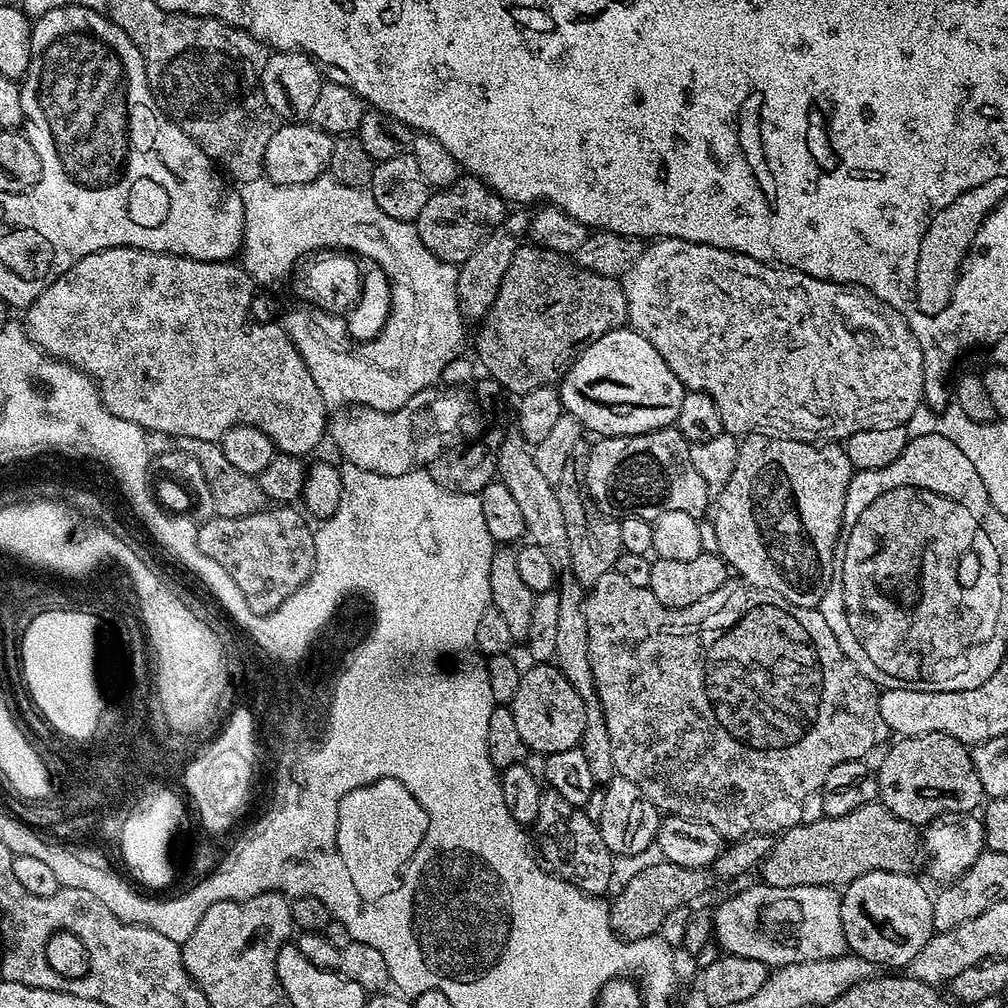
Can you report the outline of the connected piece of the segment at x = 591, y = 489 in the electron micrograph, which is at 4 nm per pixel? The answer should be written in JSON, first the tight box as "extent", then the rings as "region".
{"extent":[582,426,710,521],"region":[[[673,426],[637,436],[606,436],[595,441],[582,468],[587,495],[612,518],[637,516],[654,521],[666,510],[682,510],[700,518],[710,508],[710,493],[702,474],[690,462],[692,445]]]}

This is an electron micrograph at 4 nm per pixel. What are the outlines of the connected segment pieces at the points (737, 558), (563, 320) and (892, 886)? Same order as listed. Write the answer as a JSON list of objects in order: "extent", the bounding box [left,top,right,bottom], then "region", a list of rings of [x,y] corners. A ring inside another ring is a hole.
[{"extent":[712,432,854,609],"region":[[[754,432],[743,437],[739,441],[739,446],[734,474],[730,474],[730,482],[726,482],[726,486],[714,500],[716,517],[712,520],[712,528],[716,531],[715,551],[725,560],[729,569],[739,579],[754,585],[755,588],[763,588],[765,592],[777,592],[778,595],[789,600],[794,606],[819,609],[822,598],[832,581],[832,573],[838,568],[838,541],[840,540],[840,528],[844,524],[846,490],[854,475],[850,458],[846,458],[843,447],[836,442],[816,443],[806,440],[790,440],[763,432]]]},{"extent":[475,242,627,394],"region":[[[524,242],[517,247],[506,270],[506,278],[502,278],[494,306],[490,306],[483,320],[479,321],[475,355],[478,360],[480,355],[480,360],[488,371],[485,373],[497,380],[505,393],[523,394],[555,385],[584,349],[598,342],[602,334],[610,334],[610,330],[623,328],[627,324],[626,294],[623,283],[617,277],[594,274],[578,267],[575,259],[554,250],[540,248],[531,242]]]},{"extent":[840,870,934,970],"region":[[[874,870],[870,874],[862,874],[858,878],[854,878],[843,889],[840,897],[840,917],[842,918],[842,930],[844,931],[844,942],[849,953],[866,958],[877,966],[883,966],[888,970],[904,970],[914,958],[914,954],[918,954],[918,950],[922,950],[922,946],[926,946],[926,942],[930,942],[930,938],[934,934],[934,910],[932,909],[932,896],[930,892],[924,889],[924,884],[920,880],[915,880],[915,875],[906,872],[883,872],[882,870]]]}]

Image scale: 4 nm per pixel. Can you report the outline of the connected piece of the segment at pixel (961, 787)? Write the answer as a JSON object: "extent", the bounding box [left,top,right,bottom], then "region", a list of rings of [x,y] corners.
{"extent":[878,732,985,826],"region":[[[923,732],[895,742],[878,773],[879,803],[886,805],[895,816],[914,826],[927,826],[949,814],[975,813],[985,803],[969,745],[941,732]]]}

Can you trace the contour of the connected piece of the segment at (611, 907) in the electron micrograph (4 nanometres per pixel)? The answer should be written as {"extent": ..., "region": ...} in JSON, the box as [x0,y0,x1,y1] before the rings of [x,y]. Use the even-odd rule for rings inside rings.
{"extent":[608,859,709,940],"region":[[[665,859],[659,860],[654,866],[634,874],[634,878],[619,885],[620,893],[611,897],[608,905],[610,926],[621,940],[637,940],[657,935],[670,910],[688,908],[697,903],[695,900],[708,888],[708,876],[709,873],[702,868],[687,868]]]}

